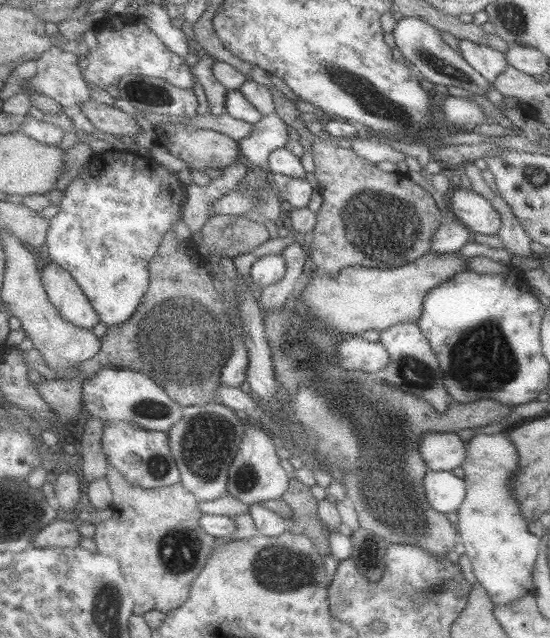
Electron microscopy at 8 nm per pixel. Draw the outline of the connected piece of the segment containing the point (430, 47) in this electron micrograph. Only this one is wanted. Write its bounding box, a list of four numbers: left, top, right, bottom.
[393,17,490,96]

